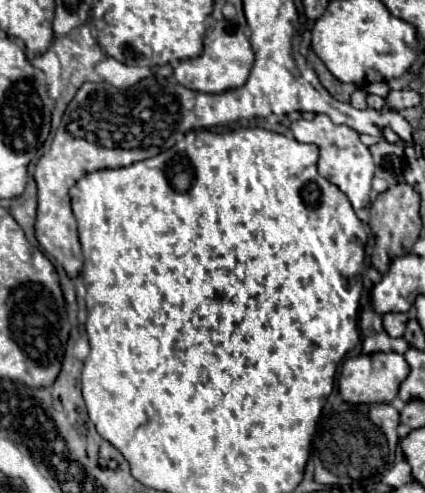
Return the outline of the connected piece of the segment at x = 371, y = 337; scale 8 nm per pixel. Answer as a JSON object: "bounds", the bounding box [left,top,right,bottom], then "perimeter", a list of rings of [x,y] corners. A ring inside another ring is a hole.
{"bounds":[360,309,408,353],"perimeter":[[[364,309],[360,315],[360,331],[362,331],[362,353],[378,353],[378,351],[394,351],[404,353],[408,343],[404,338],[392,338],[382,327],[382,317],[372,309]]]}

